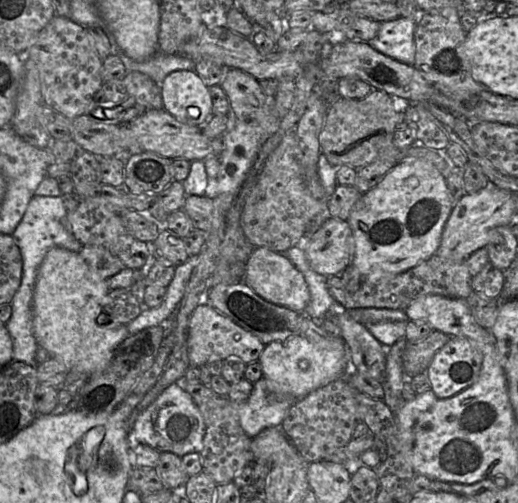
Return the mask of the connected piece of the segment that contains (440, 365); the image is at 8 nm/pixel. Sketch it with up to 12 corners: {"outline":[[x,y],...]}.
{"outline":[[450,338],[425,372],[440,399],[476,381],[481,352]]}

